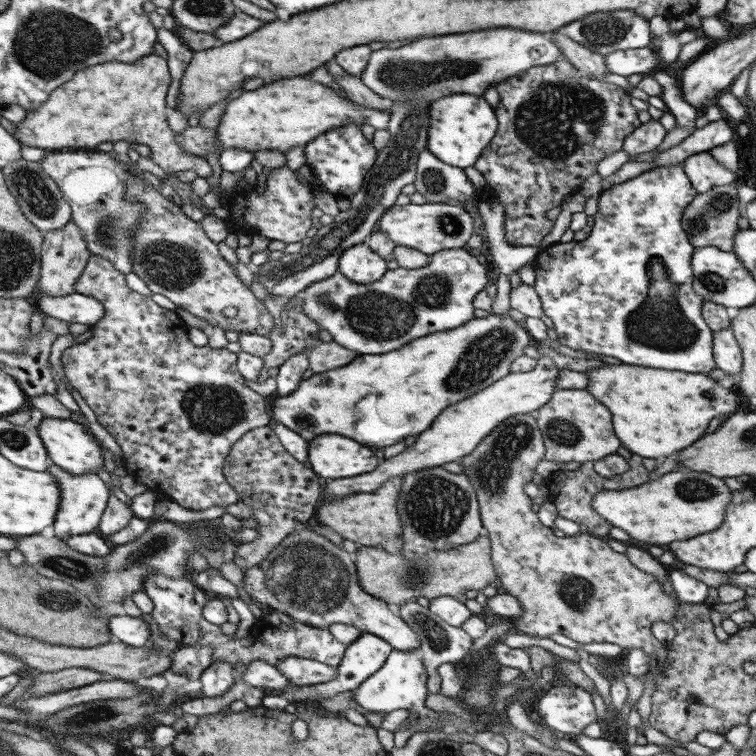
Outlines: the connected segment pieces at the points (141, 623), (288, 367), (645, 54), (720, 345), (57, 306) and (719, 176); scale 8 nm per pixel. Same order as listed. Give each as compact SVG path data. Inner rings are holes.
M126 613L122 616L107 618L110 630L108 642L123 642L131 647L143 647L150 636L148 624L140 617L131 617Z
M307 352L295 353L293 356L289 356L287 360L284 360L283 364L277 368L279 370L275 378L277 388L272 397L281 398L281 396L287 396L287 394L294 392L295 388L301 383L302 374L307 368Z
M650 46L610 52L604 56L604 63L608 72L625 77L630 74L647 75L662 68L657 52Z
M721 329L712 333L712 357L715 368L728 376L739 374L742 356L732 330Z
M75 292L65 296L49 296L41 293L35 307L46 316L87 326L94 325L103 314L102 304L98 300Z
M708 151L693 153L680 164L697 193L704 193L713 187L731 184L735 180L735 172L725 170L711 157L711 153Z

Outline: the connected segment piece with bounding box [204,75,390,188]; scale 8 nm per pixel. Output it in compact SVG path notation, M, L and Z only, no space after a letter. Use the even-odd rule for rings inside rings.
M307 75L283 78L264 83L254 90L243 90L237 98L227 99L219 124L215 128L216 142L220 149L204 156L212 171L205 180L212 188L218 185L222 172L218 156L226 148L240 148L253 153L257 150L273 149L283 153L295 146L307 144L331 126L337 128L345 126L347 122L353 122L358 127L365 122L375 130L386 130L389 117L389 111L363 108L354 101L337 96L333 90L309 80Z

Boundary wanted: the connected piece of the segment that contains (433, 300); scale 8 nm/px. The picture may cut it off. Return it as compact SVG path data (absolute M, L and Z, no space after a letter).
M462 248L447 249L429 255L421 268L406 269L397 267L384 272L384 275L369 284L357 284L347 280L339 271L331 276L308 284L298 296L302 311L314 320L320 329L327 330L339 346L363 354L391 352L413 338L434 332L448 331L461 326L473 318L472 300L481 289L489 284L488 264L481 264L471 253Z

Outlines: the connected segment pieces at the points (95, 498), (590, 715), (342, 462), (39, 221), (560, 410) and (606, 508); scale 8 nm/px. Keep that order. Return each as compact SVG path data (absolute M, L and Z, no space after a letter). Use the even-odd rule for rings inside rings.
M53 463L47 465L46 471L54 478L59 489L59 508L52 522L55 537L65 540L68 536L95 532L107 498L111 495L105 482L95 473L71 474Z
M567 684L547 690L539 698L535 711L539 712L547 729L563 737L581 733L597 718L589 692Z
M335 434L315 436L307 445L305 464L321 478L347 479L371 472L379 462L369 448Z
M22 158L9 164L1 163L1 174L21 214L42 234L61 228L70 220L70 206L64 201L55 182L43 172L38 163L28 162Z
M556 389L551 398L543 407L540 407L535 413L536 423L541 434L542 444L544 445L544 459L551 462L565 464L566 462L593 462L599 460L607 454L613 454L621 442L613 436L611 430L611 414L607 412L605 406L595 402L593 397L585 390Z
M677 470L636 487L597 491L591 500L591 507L611 526L621 528L633 540L664 547L676 540L690 539L715 530L721 524L731 500L730 492L722 479L710 474Z

